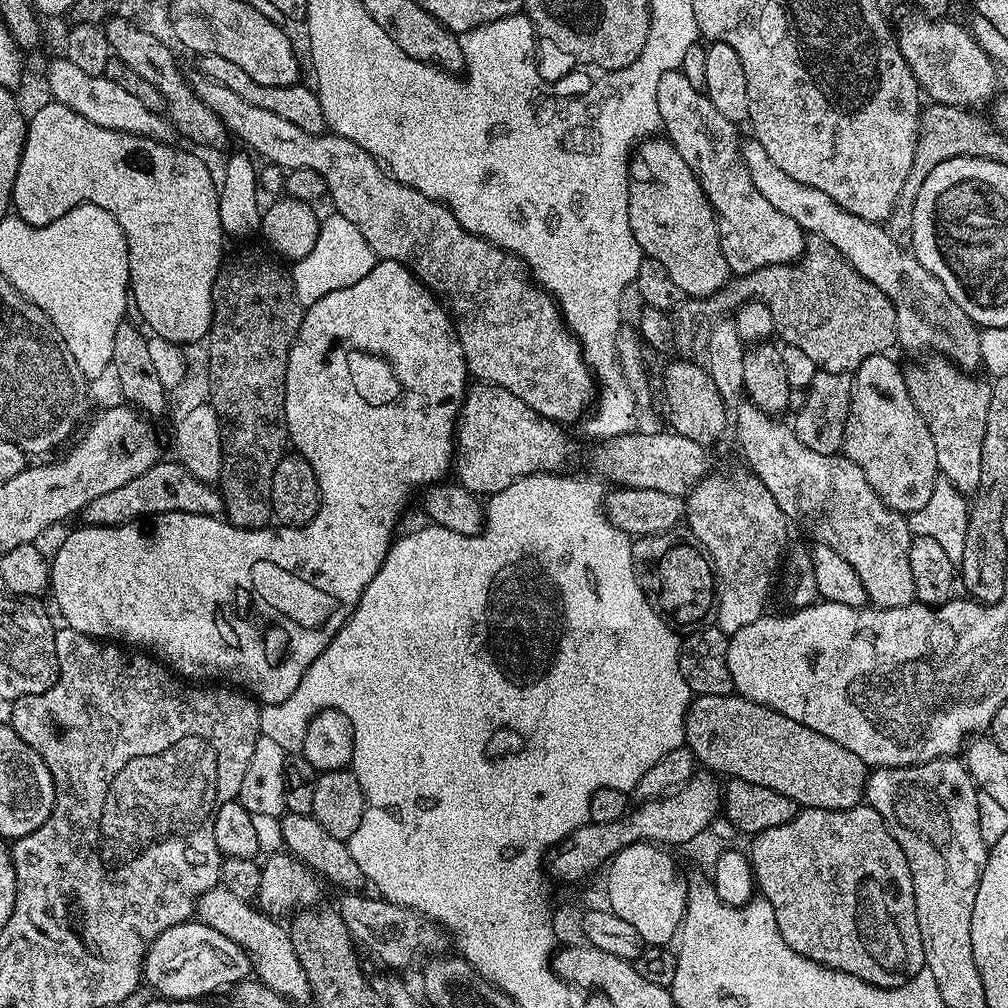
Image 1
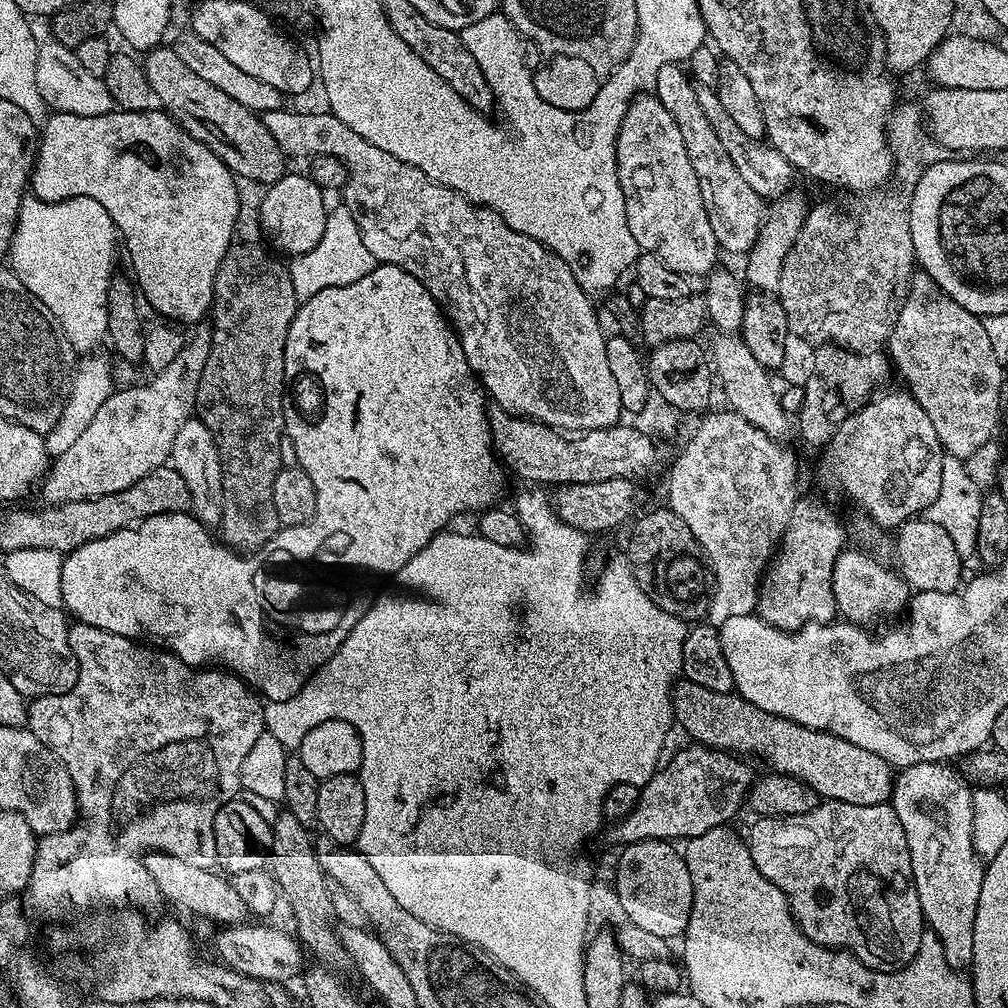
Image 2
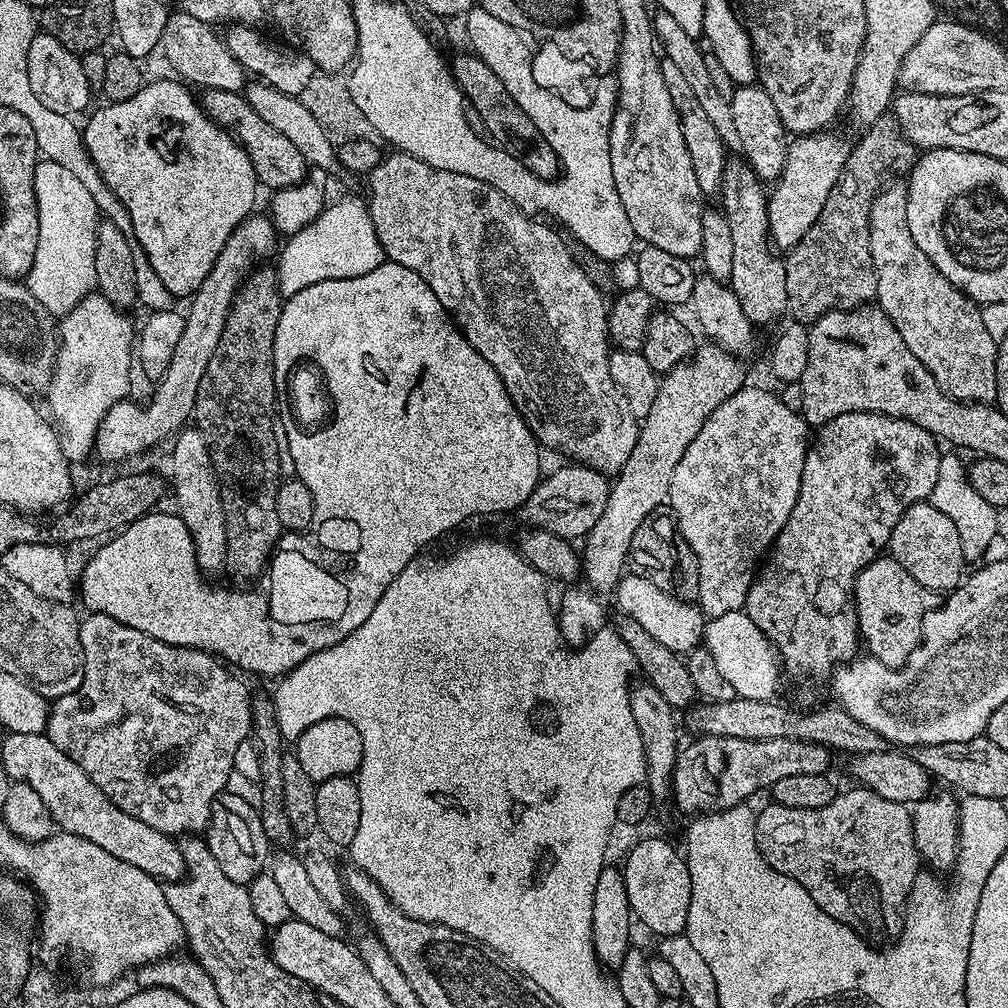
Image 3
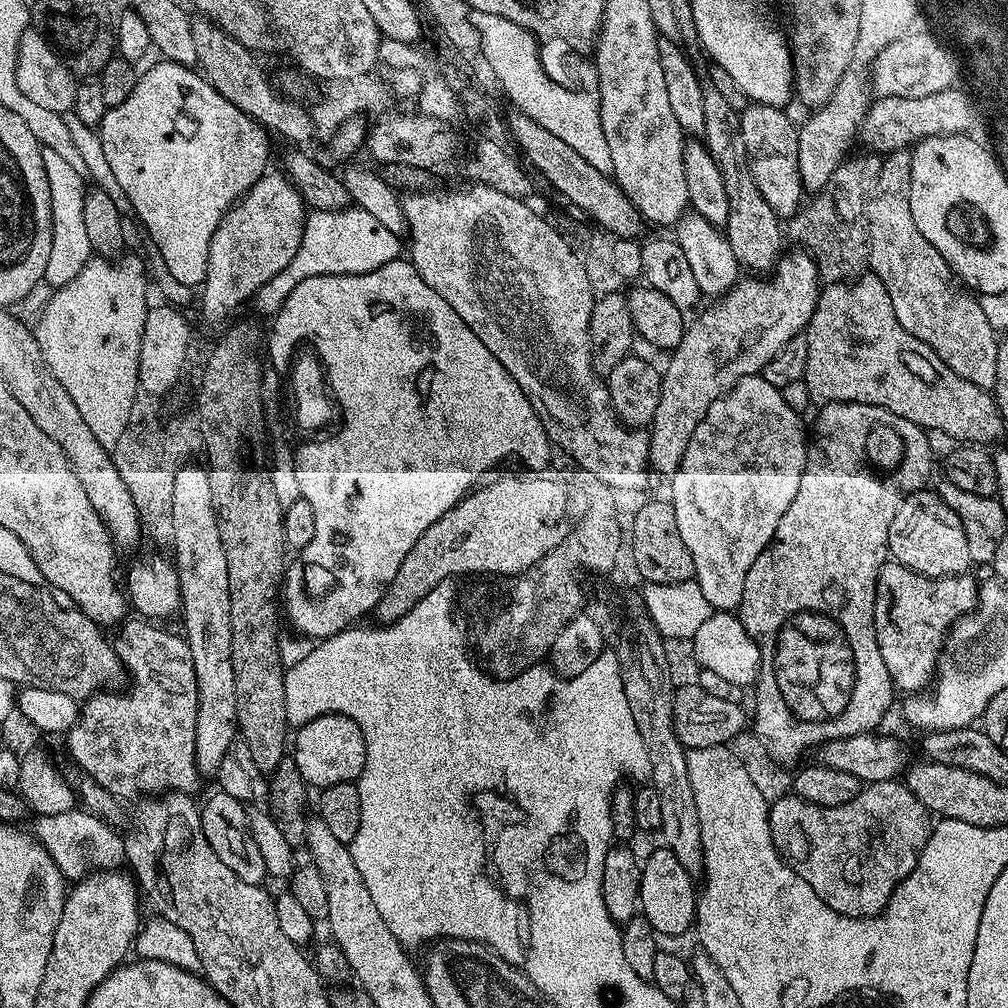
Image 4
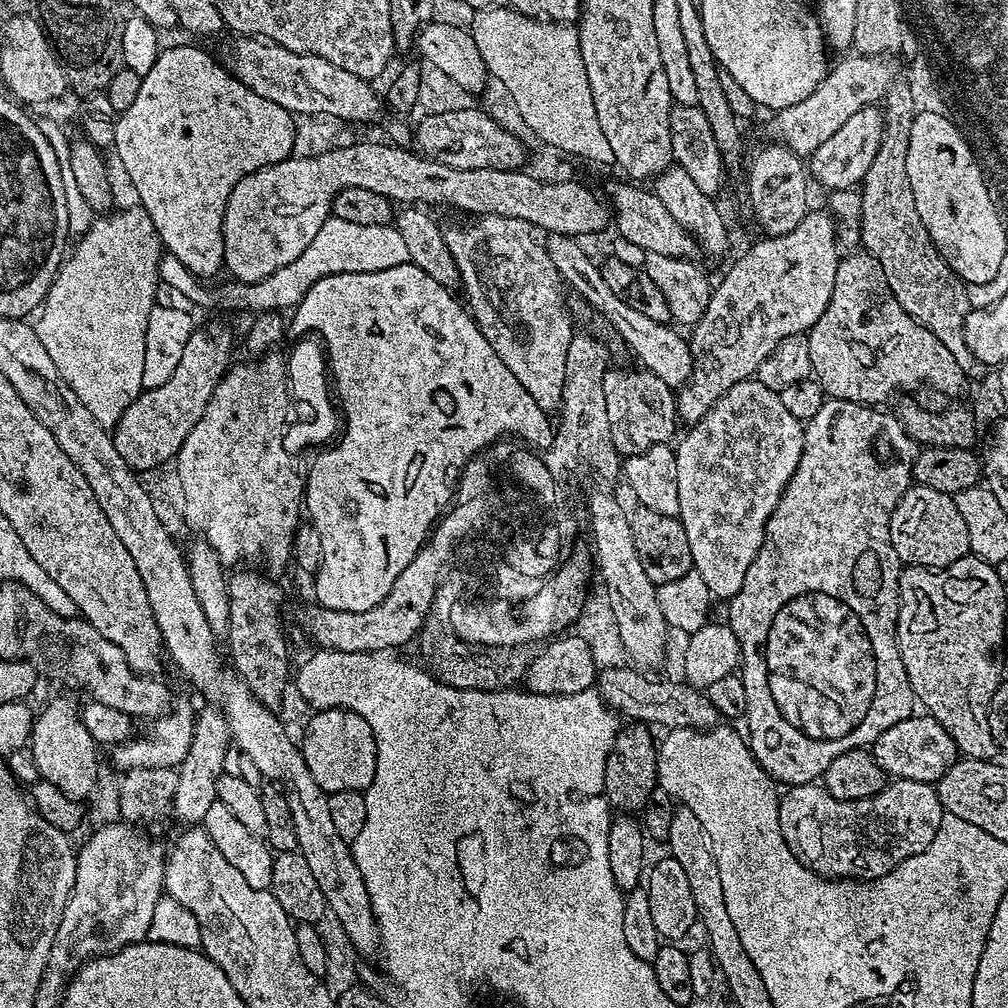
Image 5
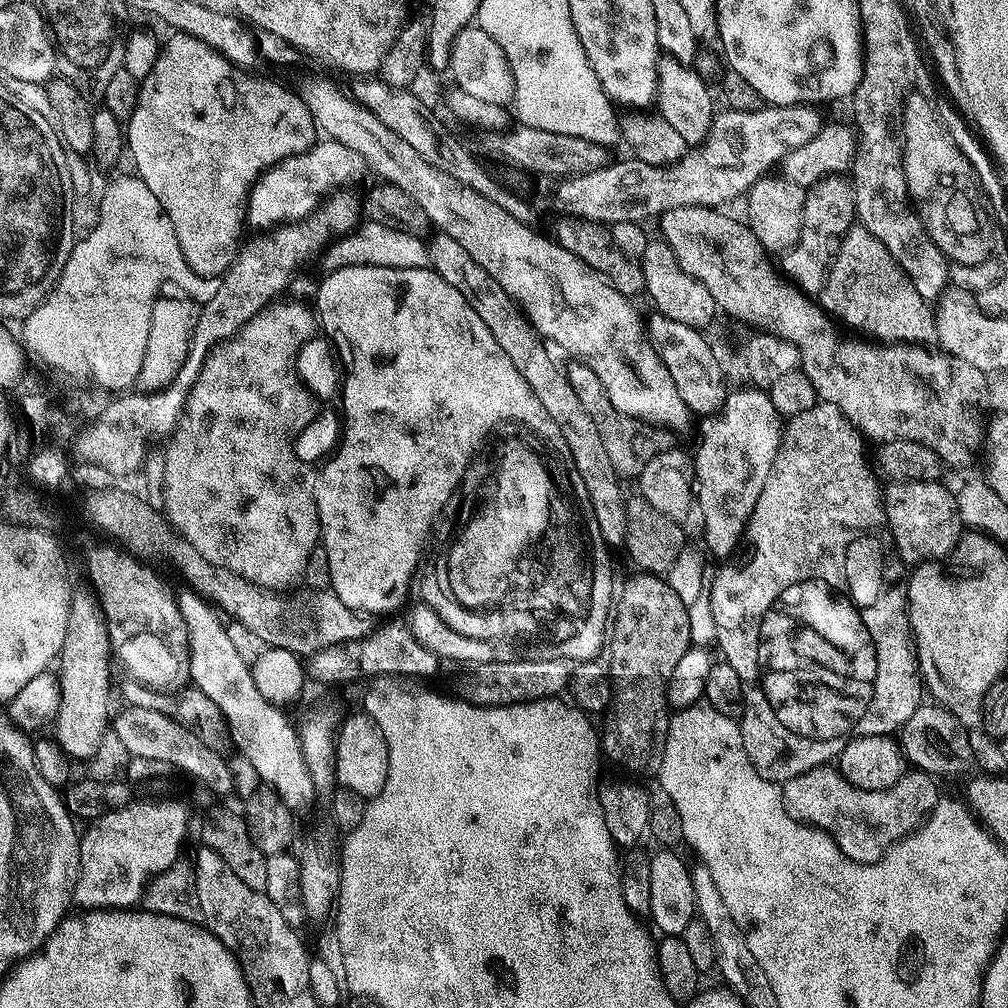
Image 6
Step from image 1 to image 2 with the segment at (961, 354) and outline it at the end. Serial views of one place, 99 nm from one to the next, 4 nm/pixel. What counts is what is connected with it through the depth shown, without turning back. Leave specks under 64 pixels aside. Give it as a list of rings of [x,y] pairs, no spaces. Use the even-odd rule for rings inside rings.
[[[696,84],[694,95],[698,97],[698,106],[702,106],[702,114],[706,114],[718,142],[722,142],[722,150],[726,150],[730,162],[734,162],[734,167],[738,170],[738,174],[742,174],[742,179],[750,185],[750,190],[754,190],[754,194],[764,197],[768,202],[785,195],[791,189],[788,187],[791,186],[792,179],[797,179],[798,176],[792,164],[786,162],[786,158],[782,158],[782,154],[778,154],[778,150],[771,144],[750,138],[725,111],[715,88]]]

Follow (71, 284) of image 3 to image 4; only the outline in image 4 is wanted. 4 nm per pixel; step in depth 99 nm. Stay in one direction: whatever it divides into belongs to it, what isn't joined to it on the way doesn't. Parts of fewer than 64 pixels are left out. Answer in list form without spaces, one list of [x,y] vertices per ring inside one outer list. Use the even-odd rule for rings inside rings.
[[[46,152],[43,156],[43,165],[46,168],[47,182],[50,184],[52,218],[50,262],[46,262],[43,283],[52,284],[53,289],[58,289],[73,280],[78,270],[82,270],[82,266],[93,255],[90,237],[86,235],[86,222],[83,219],[85,194],[88,190],[84,185],[85,179],[71,169],[61,156]]]

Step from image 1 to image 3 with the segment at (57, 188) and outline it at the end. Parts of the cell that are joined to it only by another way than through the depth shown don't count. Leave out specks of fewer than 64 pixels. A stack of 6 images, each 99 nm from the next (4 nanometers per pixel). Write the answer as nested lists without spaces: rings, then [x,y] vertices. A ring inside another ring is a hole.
[[[171,79],[160,80],[157,84],[152,84],[152,82],[145,83],[144,87],[138,90],[138,94],[134,94],[134,98],[126,98],[126,102],[118,102],[117,104],[105,103],[103,105],[104,108],[98,109],[89,118],[88,125],[83,125],[82,143],[84,149],[88,152],[88,156],[94,162],[94,166],[102,174],[106,186],[110,186],[110,190],[114,190],[114,194],[122,202],[122,206],[126,206],[126,210],[130,212],[130,218],[134,222],[135,243],[142,246],[142,250],[146,254],[154,274],[158,274],[160,288],[163,291],[168,291],[172,296],[188,298],[198,290],[198,286],[202,286],[202,282],[206,282],[206,278],[210,274],[210,270],[214,266],[222,246],[226,246],[226,238],[230,238],[230,234],[234,234],[236,227],[253,215],[255,208],[252,207],[256,204],[258,181],[254,174],[254,166],[250,162],[246,150],[240,147],[232,133],[217,124],[215,120],[208,118],[203,107],[198,103],[197,97],[195,100],[187,92],[189,89],[179,79]]]

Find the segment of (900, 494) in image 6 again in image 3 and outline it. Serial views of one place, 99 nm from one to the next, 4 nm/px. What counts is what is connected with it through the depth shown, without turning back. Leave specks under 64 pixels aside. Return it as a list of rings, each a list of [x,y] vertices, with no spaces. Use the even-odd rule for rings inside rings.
[[[931,502],[912,504],[902,514],[902,518],[898,518],[898,526],[894,526],[892,531],[890,555],[904,567],[910,578],[914,578],[914,582],[937,594],[947,594],[953,588],[959,588],[965,575],[966,561],[958,529]]]

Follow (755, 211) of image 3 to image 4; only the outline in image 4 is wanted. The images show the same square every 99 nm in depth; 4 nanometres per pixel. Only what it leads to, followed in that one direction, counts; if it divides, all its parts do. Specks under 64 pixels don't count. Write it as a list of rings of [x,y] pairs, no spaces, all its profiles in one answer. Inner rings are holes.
[[[710,82],[702,83],[702,103],[706,121],[702,133],[702,143],[705,148],[710,150],[714,162],[722,174],[722,186],[726,190],[726,202],[730,206],[730,214],[726,225],[730,250],[734,250],[734,258],[738,258],[741,269],[748,271],[749,268],[752,271],[749,273],[752,274],[771,273],[776,267],[777,260],[782,255],[782,247],[780,248],[780,225],[782,225],[782,220],[770,208],[769,203],[766,202],[761,191],[758,190],[757,183],[754,182],[754,177],[750,172],[750,160],[747,158],[745,139],[742,138],[741,113],[734,106],[730,106],[730,102],[726,102],[726,98],[722,98],[722,93]]]

